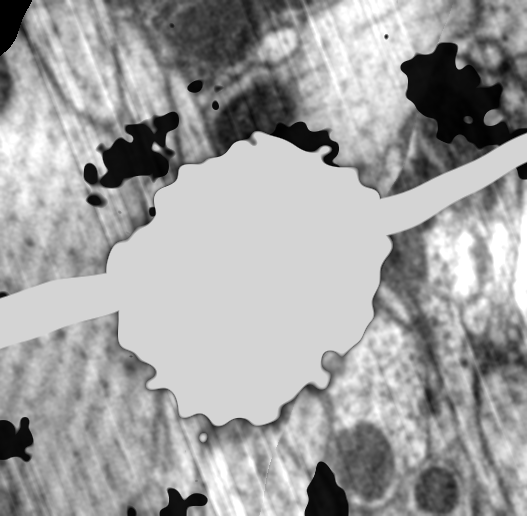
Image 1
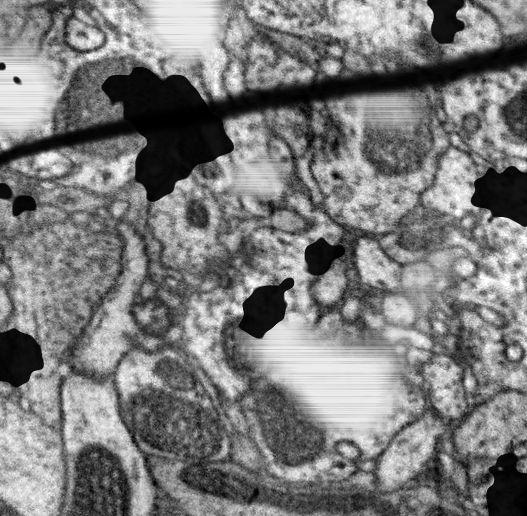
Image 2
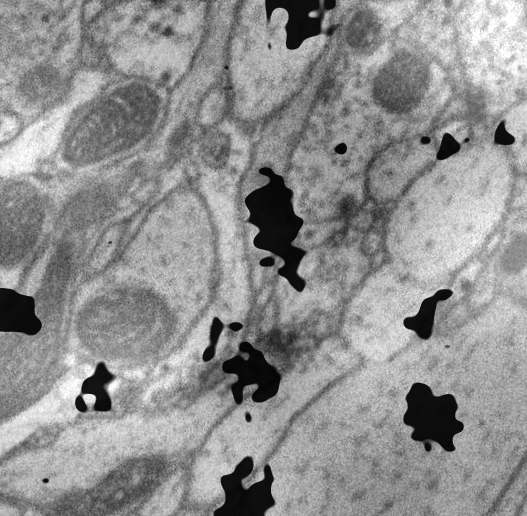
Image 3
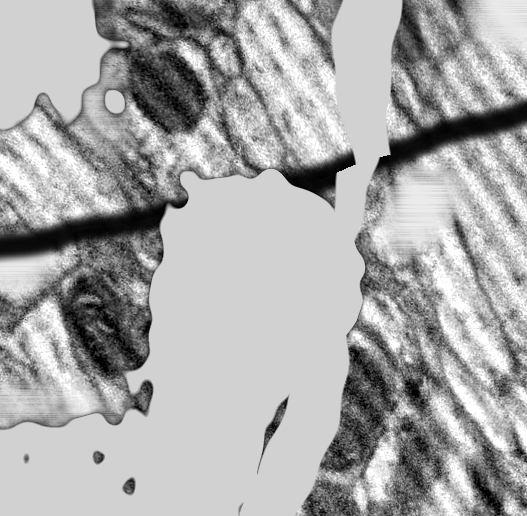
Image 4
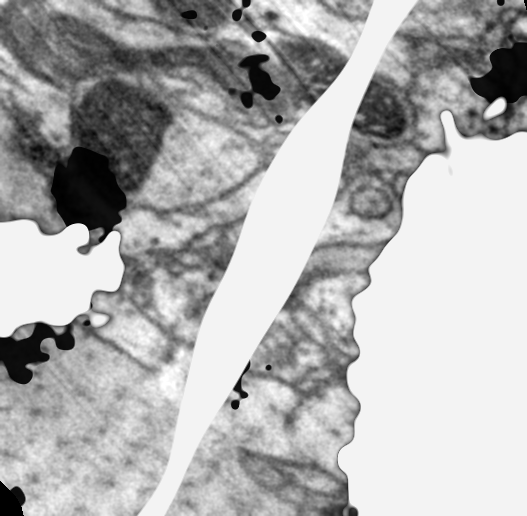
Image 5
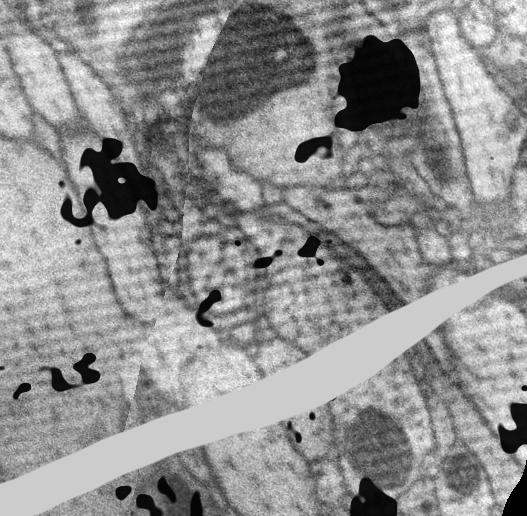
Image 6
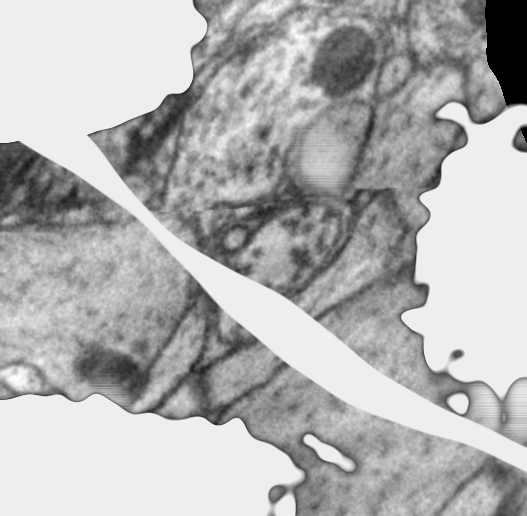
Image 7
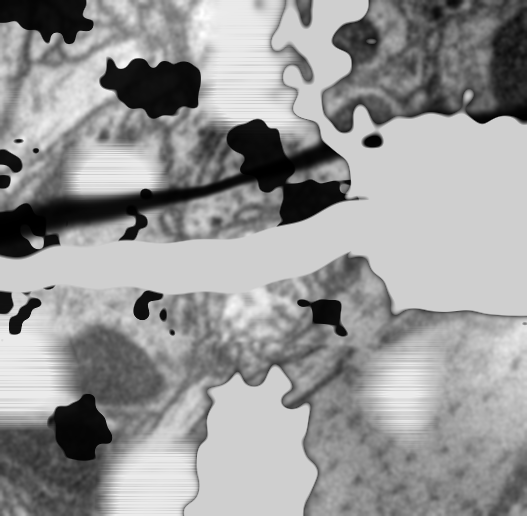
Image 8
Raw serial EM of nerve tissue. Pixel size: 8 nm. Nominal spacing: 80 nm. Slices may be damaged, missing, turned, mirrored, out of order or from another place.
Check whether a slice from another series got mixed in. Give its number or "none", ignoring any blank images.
2

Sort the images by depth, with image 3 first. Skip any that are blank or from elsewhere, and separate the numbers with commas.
3, 5, 4, 6, 8, 1, 7

